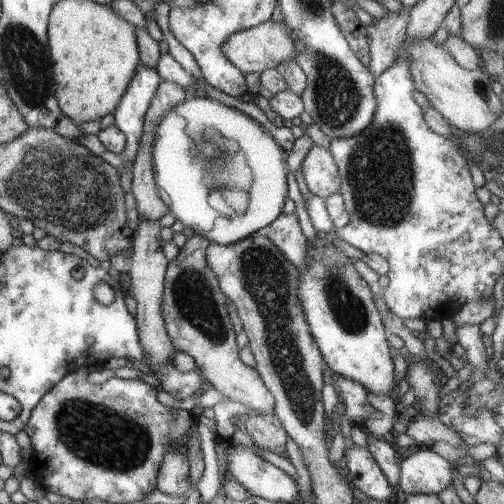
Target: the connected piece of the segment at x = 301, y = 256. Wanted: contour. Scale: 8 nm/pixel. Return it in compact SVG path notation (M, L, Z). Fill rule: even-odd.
M296 211L280 214L273 223L264 228L264 234L298 270L306 266L307 239L302 232Z

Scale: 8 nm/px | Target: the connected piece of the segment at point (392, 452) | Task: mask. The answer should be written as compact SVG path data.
M368 433L368 450L372 453L376 464L386 475L390 486L394 488L399 484L401 452L396 446L390 445L382 437Z

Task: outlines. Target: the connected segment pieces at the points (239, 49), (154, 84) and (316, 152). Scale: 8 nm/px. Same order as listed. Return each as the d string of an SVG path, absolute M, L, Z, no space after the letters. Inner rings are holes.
M270 20L250 29L235 33L223 45L227 60L233 63L242 73L262 73L269 69L277 69L281 63L295 61L297 56L296 42L291 30L280 20Z
M139 63L136 71L134 72L134 77L130 80L128 89L124 92L116 111L113 113L116 119L115 126L122 130L122 133L126 136L126 147L124 152L120 154L112 154L112 152L106 151L106 148L101 144L101 141L96 135L82 135L79 138L78 144L84 146L89 152L92 152L95 156L102 158L104 162L112 165L118 172L123 167L129 167L132 162L136 160L138 156L138 148L141 144L141 139L144 134L143 123L147 112L153 108L155 104L155 99L157 98L157 91L163 79L160 78L160 74L157 72L156 67L148 67L143 63Z
M314 145L301 166L306 186L313 195L324 200L331 194L340 192L340 173L328 149Z

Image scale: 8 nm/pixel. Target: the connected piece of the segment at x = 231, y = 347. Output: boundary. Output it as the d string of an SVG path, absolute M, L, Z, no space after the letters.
M194 233L188 238L180 238L179 253L166 265L165 289L161 300L161 311L165 322L165 329L172 341L173 347L178 352L188 354L194 358L195 366L208 386L215 388L218 392L239 401L252 410L257 410L260 415L272 415L275 400L272 393L266 388L255 368L244 365L238 357L238 346L236 345L236 334L226 309L226 295L222 292L218 277L214 274L205 257L206 247L211 243L209 238Z

